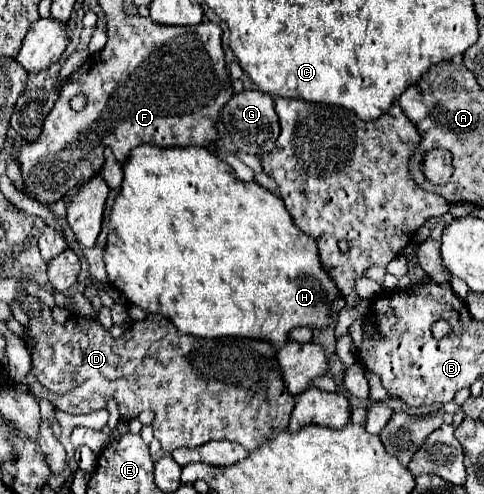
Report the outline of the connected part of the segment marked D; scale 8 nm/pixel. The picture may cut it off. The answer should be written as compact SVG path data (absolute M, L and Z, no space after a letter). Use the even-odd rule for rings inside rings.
M48 307L42 309L40 317L30 319L28 335L34 341L32 371L22 385L16 385L16 389L28 389L32 395L48 399L56 409L70 415L98 411L106 407L110 397L116 399L120 415L126 421L134 419L142 411L152 411L154 437L168 453L178 447L198 447L214 439L228 439L252 451L268 439L272 429L284 431L294 409L294 397L282 381L282 371L276 359L278 349L262 339L198 339L178 333L178 329L174 329L174 325L170 325L162 315L148 315L144 321L136 321L120 339L112 339L96 319L72 315L64 325L58 325L54 323Z

